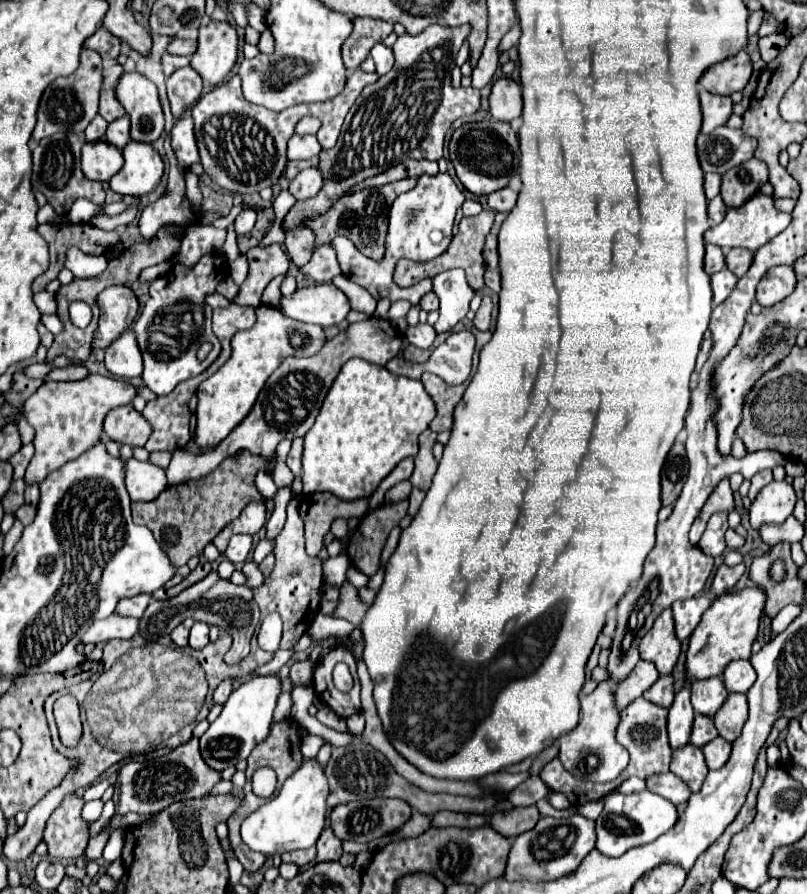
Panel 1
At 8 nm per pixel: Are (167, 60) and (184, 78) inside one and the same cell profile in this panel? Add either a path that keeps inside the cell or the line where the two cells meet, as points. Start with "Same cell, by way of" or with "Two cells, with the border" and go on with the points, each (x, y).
Two cells, with the border (168, 78), (170, 77), (170, 75), (172, 75), (172, 73), (178, 71), (178, 69), (190, 66)

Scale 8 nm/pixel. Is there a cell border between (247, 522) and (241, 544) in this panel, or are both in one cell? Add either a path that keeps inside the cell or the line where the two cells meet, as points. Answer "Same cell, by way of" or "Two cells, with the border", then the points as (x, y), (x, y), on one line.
Two cells, with the border (225, 554), (225, 550), (227, 549), (229, 540), (231, 540), (231, 538), (234, 535), (253, 535)

